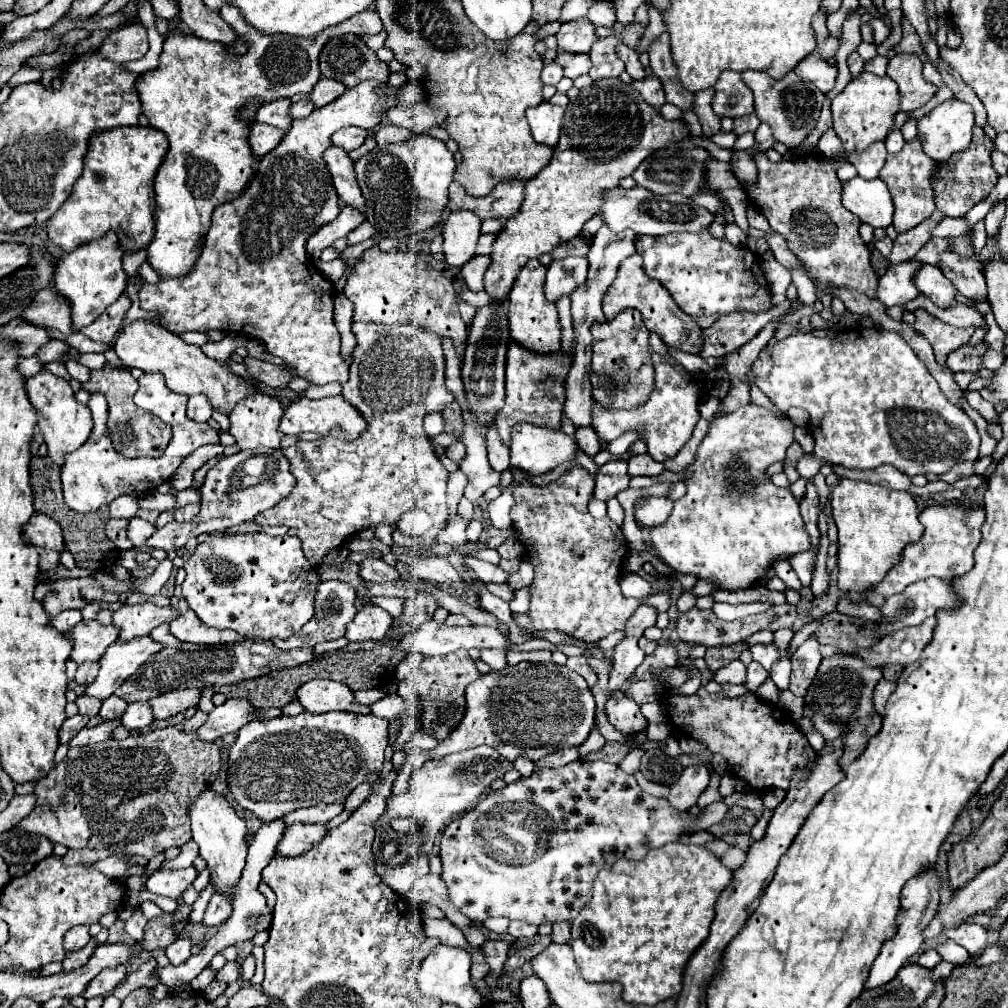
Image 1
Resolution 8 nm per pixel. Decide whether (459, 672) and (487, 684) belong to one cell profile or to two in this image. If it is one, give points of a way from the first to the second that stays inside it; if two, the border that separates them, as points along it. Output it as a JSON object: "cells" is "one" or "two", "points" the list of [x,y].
{"cells":"two","points":[[454,729],[460,725],[461,718],[464,718],[464,713],[466,713],[465,690],[468,688],[468,685],[477,681],[481,675]]}

